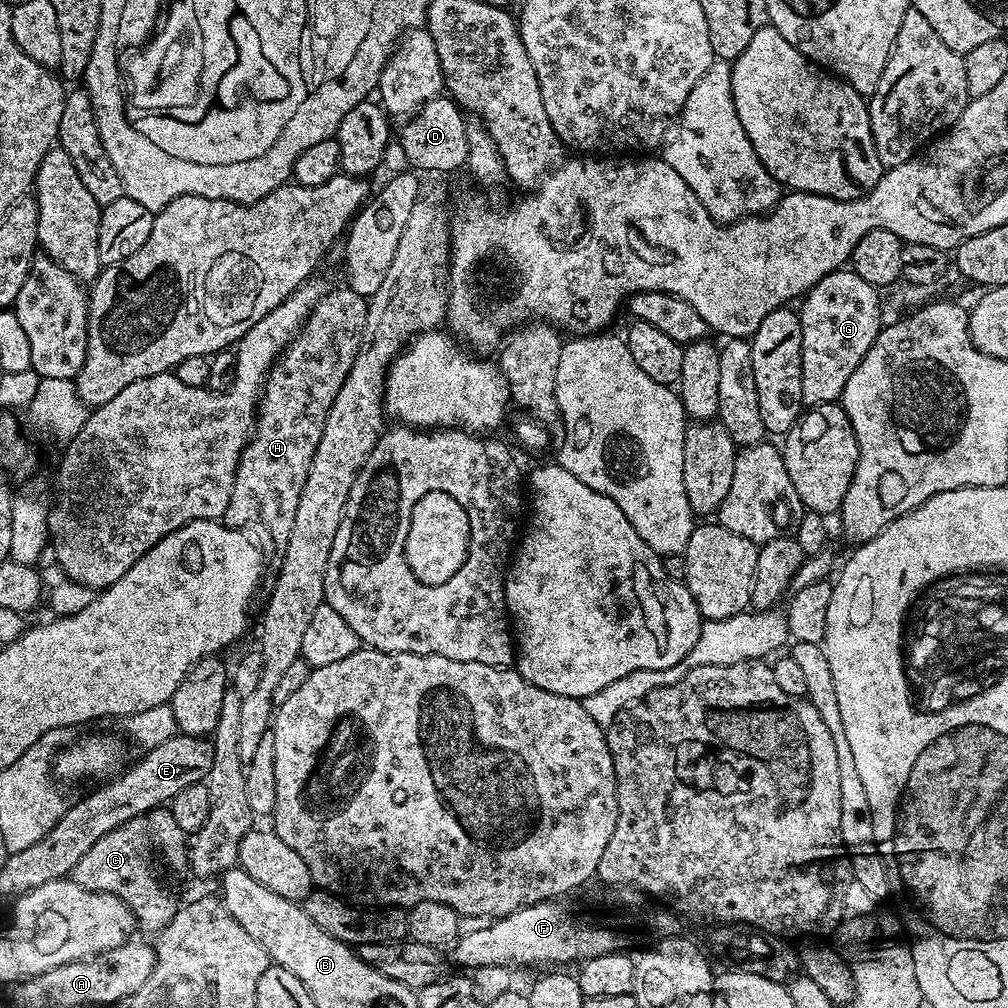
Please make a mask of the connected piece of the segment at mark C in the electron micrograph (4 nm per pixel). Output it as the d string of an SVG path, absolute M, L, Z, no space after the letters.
M167 807L153 808L145 816L135 816L130 822L110 830L110 834L98 838L94 846L86 854L82 854L78 866L74 866L70 879L78 886L95 892L114 894L132 911L136 923L142 929L159 933L174 918L178 900L172 897L172 892L156 877L152 869L151 852L161 852L164 860L174 867L185 867L188 858L186 833L178 822L174 822L174 814Z

